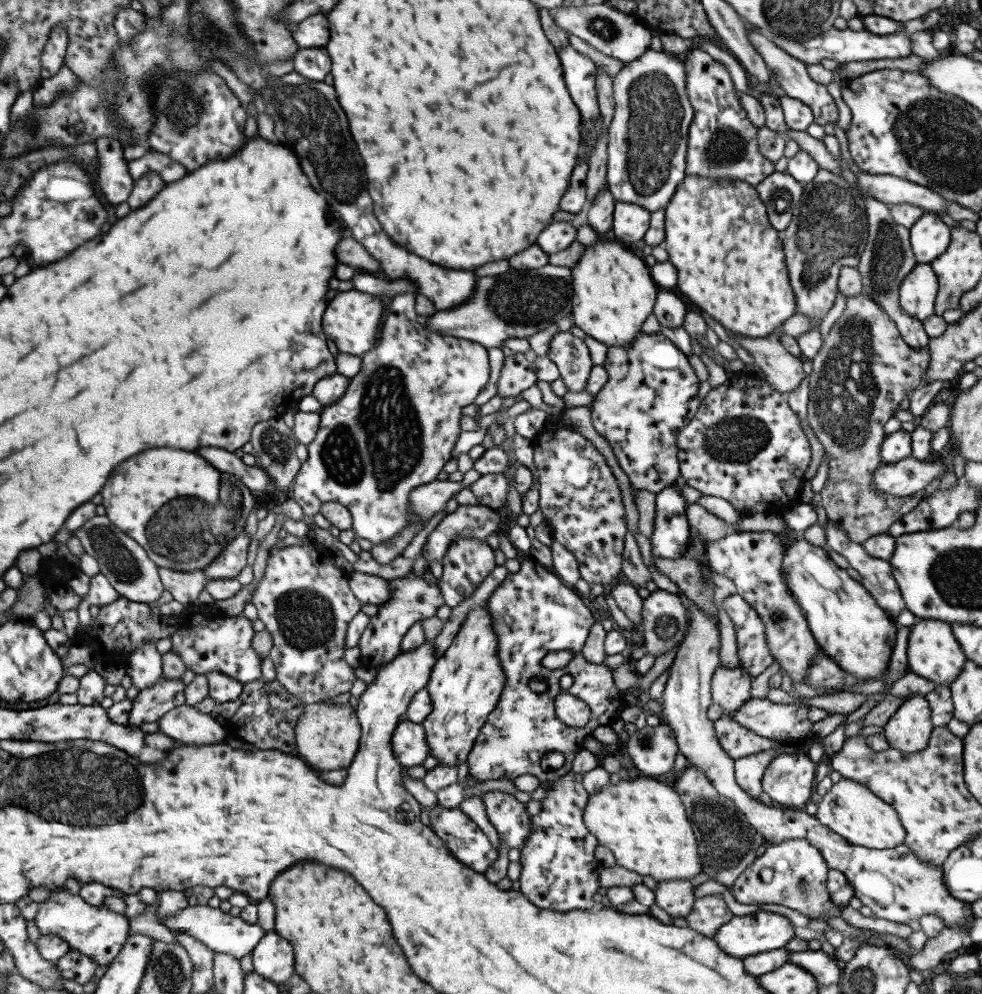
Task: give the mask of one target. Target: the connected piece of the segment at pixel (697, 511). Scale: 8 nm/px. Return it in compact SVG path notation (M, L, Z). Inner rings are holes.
M698 503L687 505L686 516L692 533L700 534L707 542L720 540L730 533L730 526Z

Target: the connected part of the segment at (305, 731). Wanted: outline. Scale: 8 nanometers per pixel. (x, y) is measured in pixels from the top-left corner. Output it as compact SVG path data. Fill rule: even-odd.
M333 703L305 704L303 715L295 728L296 755L316 772L348 769L361 738L361 727L354 706Z

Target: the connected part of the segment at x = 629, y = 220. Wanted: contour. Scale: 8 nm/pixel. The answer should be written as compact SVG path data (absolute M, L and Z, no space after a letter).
M616 201L610 235L625 245L637 243L645 238L650 218L648 209L641 208L638 204Z

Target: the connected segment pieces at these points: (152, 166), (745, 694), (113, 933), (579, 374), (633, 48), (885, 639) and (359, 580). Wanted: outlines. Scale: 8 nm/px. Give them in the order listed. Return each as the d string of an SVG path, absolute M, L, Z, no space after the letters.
M154 150L146 151L144 156L128 162L128 168L134 180L138 180L138 177L148 171L157 172L164 182L180 180L186 174L180 161L174 160L169 154Z
M719 666L710 682L713 703L718 703L726 713L738 711L751 698L752 681L751 674L741 666L735 669Z
M54 886L50 890L49 899L39 904L39 910L34 919L40 936L47 934L61 936L72 949L79 950L94 960L96 966L108 966L112 963L129 937L129 918L110 911L106 906L92 906L79 894L70 894L64 886Z
M557 331L546 356L559 368L560 378L568 391L585 390L593 364L584 340L570 334L570 331Z
M566 1L551 12L555 23L566 32L582 38L606 56L612 56L622 62L636 60L646 49L650 48L652 31L647 24L640 22L639 16L629 15L610 8L605 3L583 4L574 6Z
M799 537L785 545L783 575L806 617L817 646L855 678L877 678L889 668L898 625L878 606L874 597L830 559L828 549Z
M350 571L347 586L350 587L352 594L362 605L375 604L380 606L384 601L392 598L391 588L387 580L377 575Z

